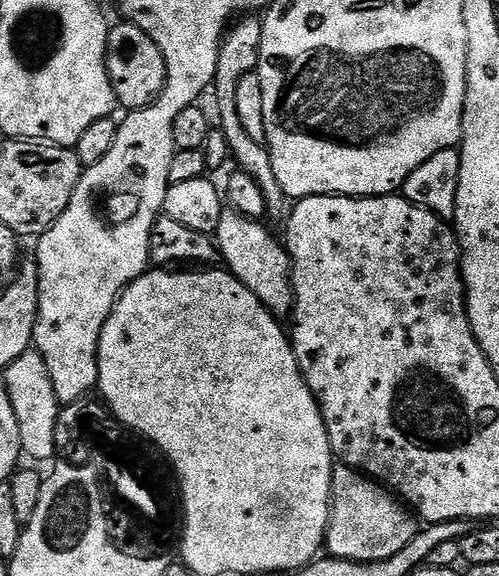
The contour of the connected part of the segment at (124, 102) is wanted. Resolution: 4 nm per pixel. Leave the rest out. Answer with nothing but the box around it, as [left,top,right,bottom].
[105,22,165,110]

